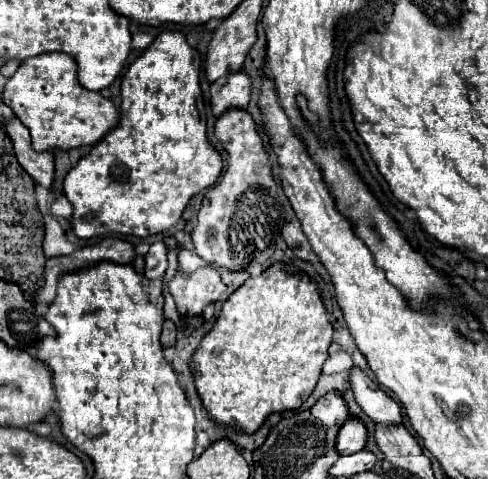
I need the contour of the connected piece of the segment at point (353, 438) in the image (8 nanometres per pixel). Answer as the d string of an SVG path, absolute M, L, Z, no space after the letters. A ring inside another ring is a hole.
M350 417L346 425L340 427L340 437L336 437L336 449L340 449L342 455L352 455L364 449L366 439L368 439L368 429L364 421Z

